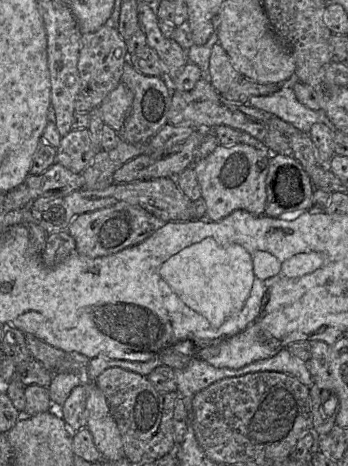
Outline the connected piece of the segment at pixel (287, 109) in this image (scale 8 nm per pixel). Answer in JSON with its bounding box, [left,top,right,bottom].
[247,85,329,133]

